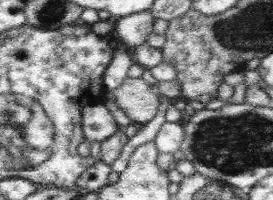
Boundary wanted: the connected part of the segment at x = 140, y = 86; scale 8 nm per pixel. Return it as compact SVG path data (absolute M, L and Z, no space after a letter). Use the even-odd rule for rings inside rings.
M125 78L119 88L112 90L117 105L131 121L147 123L153 120L160 105L159 95L143 78Z

